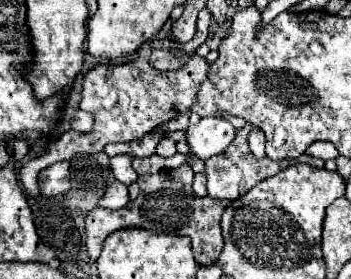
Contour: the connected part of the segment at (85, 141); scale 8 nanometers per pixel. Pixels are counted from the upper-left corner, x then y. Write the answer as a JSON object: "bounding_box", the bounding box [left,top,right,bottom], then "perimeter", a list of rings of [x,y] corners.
{"bounding_box":[20,43,210,197],"perimeter":[[[144,43],[134,61],[128,61],[122,65],[96,65],[84,75],[80,109],[94,115],[94,131],[90,135],[84,135],[69,130],[63,133],[58,141],[48,145],[44,155],[30,159],[22,167],[22,171],[20,171],[22,179],[20,181],[22,181],[22,185],[30,197],[40,195],[38,185],[36,185],[36,177],[48,165],[54,165],[58,161],[68,161],[74,155],[100,153],[108,143],[140,139],[146,133],[150,133],[152,129],[164,125],[166,121],[176,119],[180,113],[190,113],[192,105],[198,99],[196,97],[198,89],[206,81],[206,75],[210,69],[208,59],[200,57],[198,53],[192,53],[190,59],[180,69],[158,71],[150,65],[150,55],[152,55],[152,47],[150,47],[150,43]]]}

